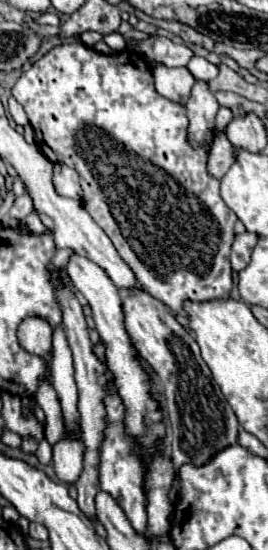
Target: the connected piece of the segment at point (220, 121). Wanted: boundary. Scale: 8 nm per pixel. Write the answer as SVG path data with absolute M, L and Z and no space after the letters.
M219 109L215 119L217 131L219 131L217 135L223 135L223 132L232 121L233 117L233 113L229 111L229 109Z

